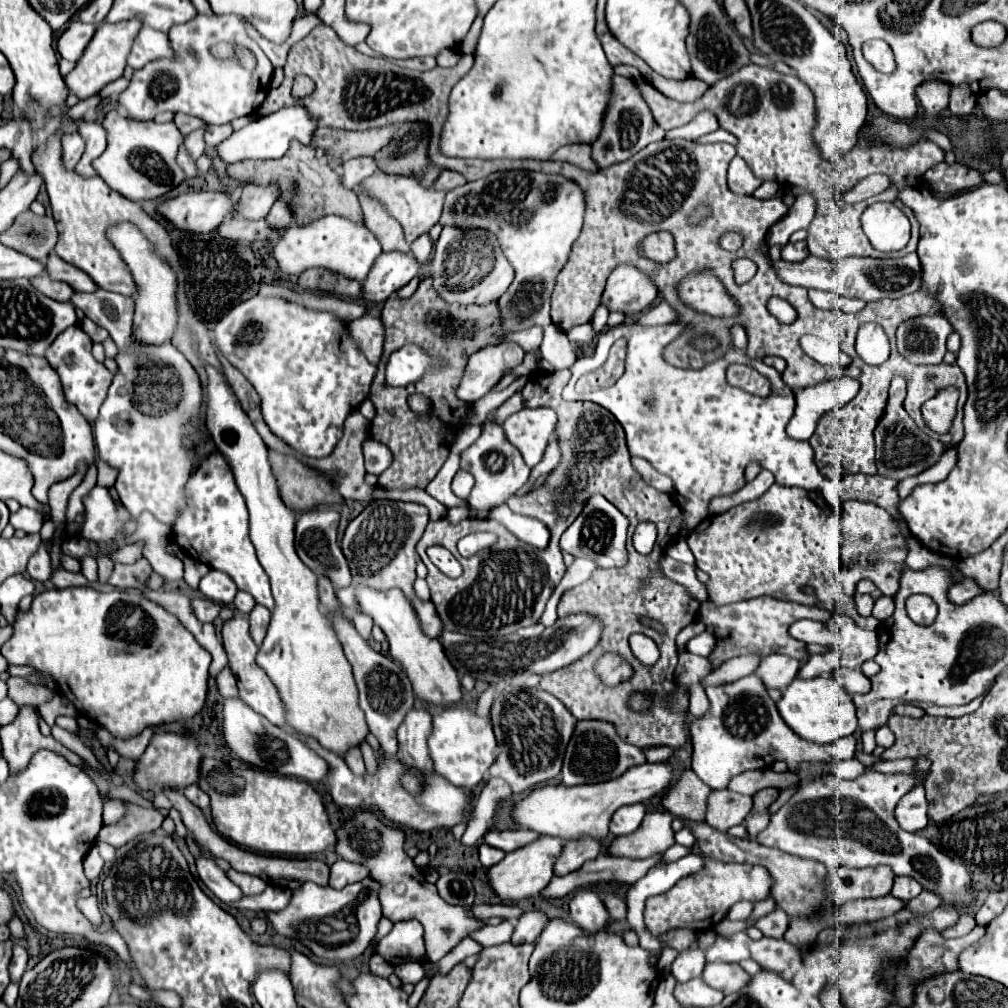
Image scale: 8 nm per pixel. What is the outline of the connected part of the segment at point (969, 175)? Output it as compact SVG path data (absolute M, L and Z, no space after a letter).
M940 162L938 166L926 172L924 180L934 192L944 196L952 196L982 184L982 176L976 170L970 170L958 162L952 166L946 162Z

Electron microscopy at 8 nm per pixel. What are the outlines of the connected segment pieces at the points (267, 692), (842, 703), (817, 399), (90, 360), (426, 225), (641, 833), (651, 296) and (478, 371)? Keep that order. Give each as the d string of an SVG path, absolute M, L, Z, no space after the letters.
M236 612L230 620L226 620L222 624L222 644L224 644L224 650L228 654L230 670L232 670L234 678L236 678L236 682L238 682L240 698L246 700L246 704L250 704L250 708L254 708L258 714L266 716L272 724L284 726L284 706L282 706L282 700L278 696L278 690L274 688L274 684L266 676L266 672L262 672L262 668L256 664L258 646L254 644L254 640L248 634L248 620L244 618L244 614Z
M818 676L812 680L794 678L792 684L784 690L782 700L776 706L784 722L798 736L802 736L804 740L816 742L816 744L830 744L842 736L854 734L858 728L852 696L842 690L836 678L826 678L826 676Z
M844 376L840 380L826 380L796 392L796 412L786 426L786 434L792 440L808 440L814 434L818 418L824 412L848 404L858 390L858 380Z
M74 324L66 328L54 344L50 344L50 350L46 350L46 360L50 366L58 372L62 382L62 392L66 394L66 402L76 406L80 414L92 424L98 418L98 410L106 398L106 392L112 384L112 374L104 364L98 364L92 356L92 340L82 332L80 324Z
M376 172L370 178L364 178L356 192L366 192L366 196L378 200L382 206L386 206L386 212L394 216L400 226L404 228L404 236L408 242L414 242L418 236L426 234L442 214L442 204L446 192L438 192L434 188L424 188L418 184L416 178L406 178L406 176L390 176L384 172Z
M654 812L654 814L646 814L646 820L642 822L642 828L638 828L638 832L632 832L630 836L618 836L612 840L612 844L608 846L608 854L612 856L630 856L630 858L646 858L646 856L654 856L654 852L664 852L674 844L674 830L670 826L672 822L672 814L670 812Z
M618 266L608 276L608 284L602 294L602 304L610 312L638 314L646 310L656 300L656 296L656 286L646 274L630 266Z
M502 342L494 348L480 348L470 356L466 364L466 374L456 388L456 396L466 402L476 402L486 392L490 392L502 378L504 370L516 368L524 360L524 350L518 344Z

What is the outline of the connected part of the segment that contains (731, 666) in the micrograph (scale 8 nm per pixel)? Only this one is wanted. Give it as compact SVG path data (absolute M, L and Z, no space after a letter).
M752 656L732 658L724 662L720 668L712 670L706 678L702 678L702 686L706 688L706 684L732 684L734 680L740 680L742 676L748 676L750 672L754 672L758 664L760 664L760 658L752 658Z

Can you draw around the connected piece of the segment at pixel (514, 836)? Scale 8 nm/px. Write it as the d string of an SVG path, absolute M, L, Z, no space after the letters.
M490 830L486 832L484 842L504 852L512 852L516 848L526 846L528 842L532 844L534 840L538 840L538 836L540 834L534 830Z

